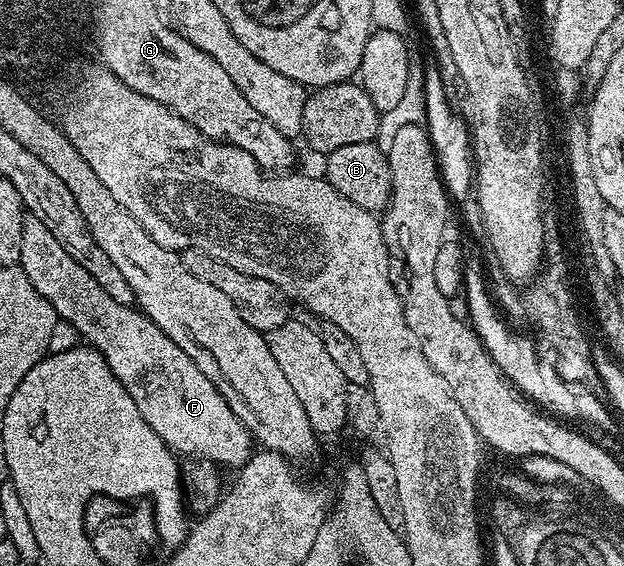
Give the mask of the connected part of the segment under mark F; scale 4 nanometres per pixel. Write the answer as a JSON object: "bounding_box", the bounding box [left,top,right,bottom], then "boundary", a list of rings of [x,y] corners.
{"bounding_box":[19,215,255,469],"boundary":[[[32,215],[26,216],[24,221],[19,266],[27,273],[31,285],[35,285],[37,292],[55,309],[58,320],[65,322],[66,319],[85,338],[82,340],[105,358],[111,373],[115,373],[123,389],[127,389],[127,393],[131,395],[131,401],[135,401],[143,421],[153,424],[169,443],[181,448],[183,453],[193,451],[218,459],[222,469],[240,469],[247,462],[255,450],[253,436],[240,423],[239,418],[235,417],[231,406],[217,392],[215,385],[199,371],[191,357],[187,357],[167,333],[136,306],[115,301],[94,277],[55,241],[54,234],[44,223]]]}

